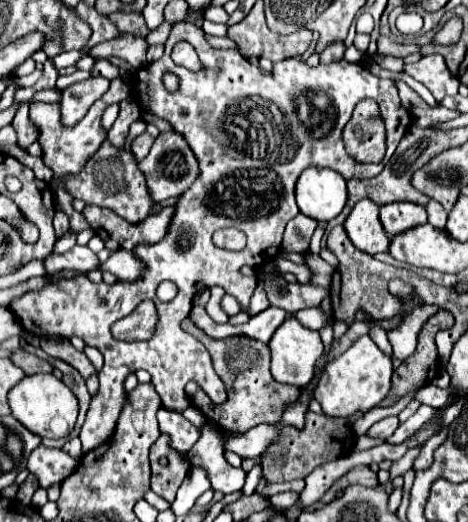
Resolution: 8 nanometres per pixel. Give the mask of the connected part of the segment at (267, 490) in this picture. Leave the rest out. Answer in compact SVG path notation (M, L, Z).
M261 478L259 486L257 486L257 492L263 496L273 496L273 494L283 492L283 490L289 490L289 482L287 484L265 484L265 480Z

